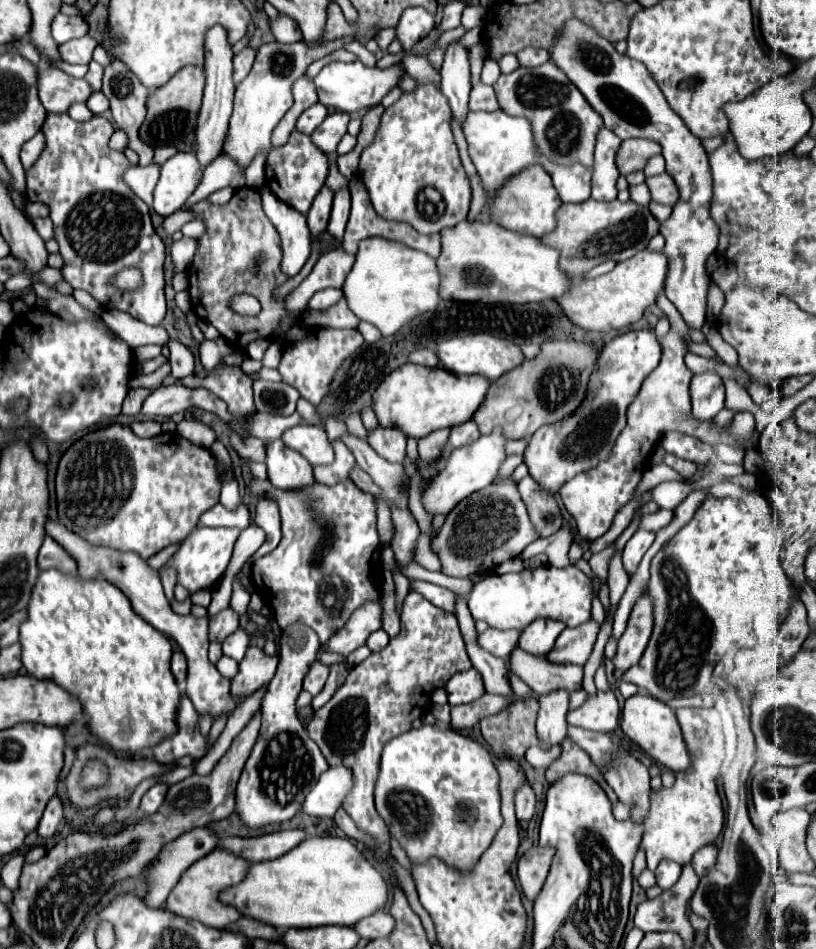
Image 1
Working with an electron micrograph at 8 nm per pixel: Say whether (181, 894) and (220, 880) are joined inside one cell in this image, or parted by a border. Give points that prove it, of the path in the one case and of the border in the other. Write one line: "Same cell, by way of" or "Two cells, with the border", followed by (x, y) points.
Same cell, by way of (181, 891)

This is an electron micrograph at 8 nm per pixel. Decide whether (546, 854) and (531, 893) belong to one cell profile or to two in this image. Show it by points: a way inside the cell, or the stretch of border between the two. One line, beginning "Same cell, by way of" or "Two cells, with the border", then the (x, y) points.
Same cell, by way of (535, 884)

